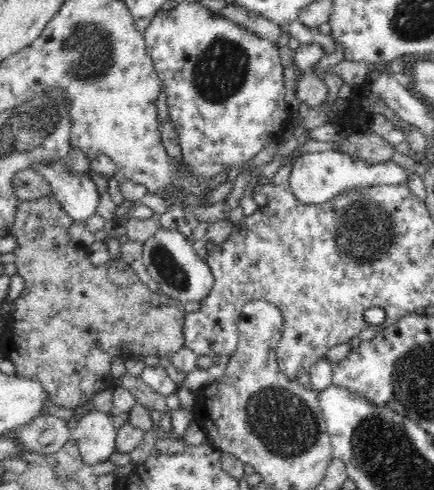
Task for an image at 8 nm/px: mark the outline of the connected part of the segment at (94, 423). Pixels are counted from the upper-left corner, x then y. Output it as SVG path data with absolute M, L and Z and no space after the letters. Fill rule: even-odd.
M94 409L76 421L77 425L71 430L72 440L76 441L79 446L83 463L93 465L99 462L106 462L110 460L112 454L118 452L116 444L117 430L112 422L113 417L110 414Z

